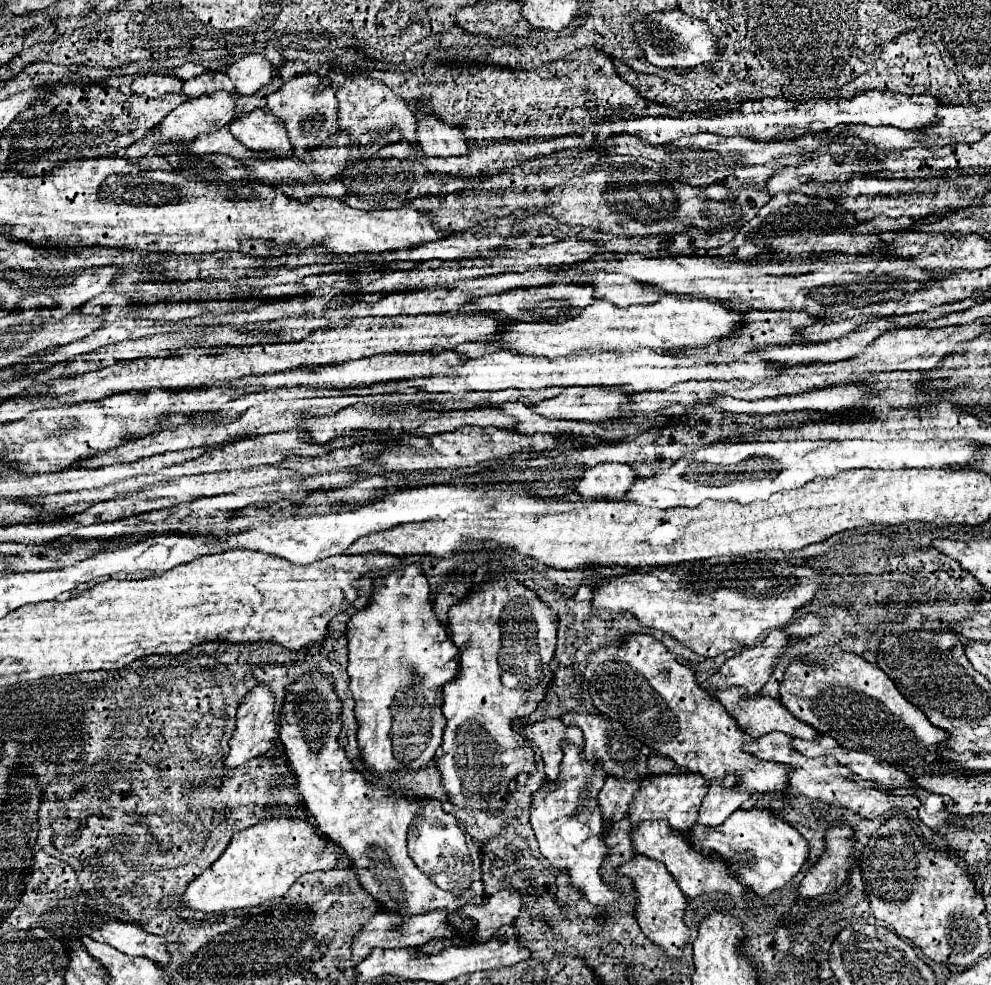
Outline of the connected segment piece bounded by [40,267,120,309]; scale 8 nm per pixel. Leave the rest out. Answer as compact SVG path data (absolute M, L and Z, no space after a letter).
M100 267L95 272L74 271L77 277L70 287L63 290L42 290L40 293L48 295L56 308L76 308L107 290L108 283L112 283L118 273L120 269L116 267Z

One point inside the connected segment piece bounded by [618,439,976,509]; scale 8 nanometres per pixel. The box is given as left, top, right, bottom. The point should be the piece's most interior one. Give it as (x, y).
(740, 472)

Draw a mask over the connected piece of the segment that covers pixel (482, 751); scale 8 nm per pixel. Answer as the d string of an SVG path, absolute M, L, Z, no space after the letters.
M492 577L480 585L476 593L466 595L448 611L448 627L452 639L460 649L458 675L444 685L444 743L442 757L436 759L442 773L442 785L450 793L456 807L478 807L498 811L494 799L508 793L508 783L522 771L534 771L534 751L528 739L512 729L512 719L528 717L544 699L548 683L552 681L550 661L556 647L558 617L538 599L534 591L518 583L514 577Z

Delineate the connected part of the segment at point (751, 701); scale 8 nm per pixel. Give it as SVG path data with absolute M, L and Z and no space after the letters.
M728 687L724 691L716 691L714 693L716 699L726 707L726 711L732 715L732 719L738 723L740 731L744 731L750 737L760 737L764 733L772 733L772 731L782 731L790 737L800 737L800 739L814 739L818 735L818 731L810 725L806 725L804 721L794 719L794 715L790 715L790 711L778 703L778 699L772 699L768 695L746 695L746 689L742 687Z

